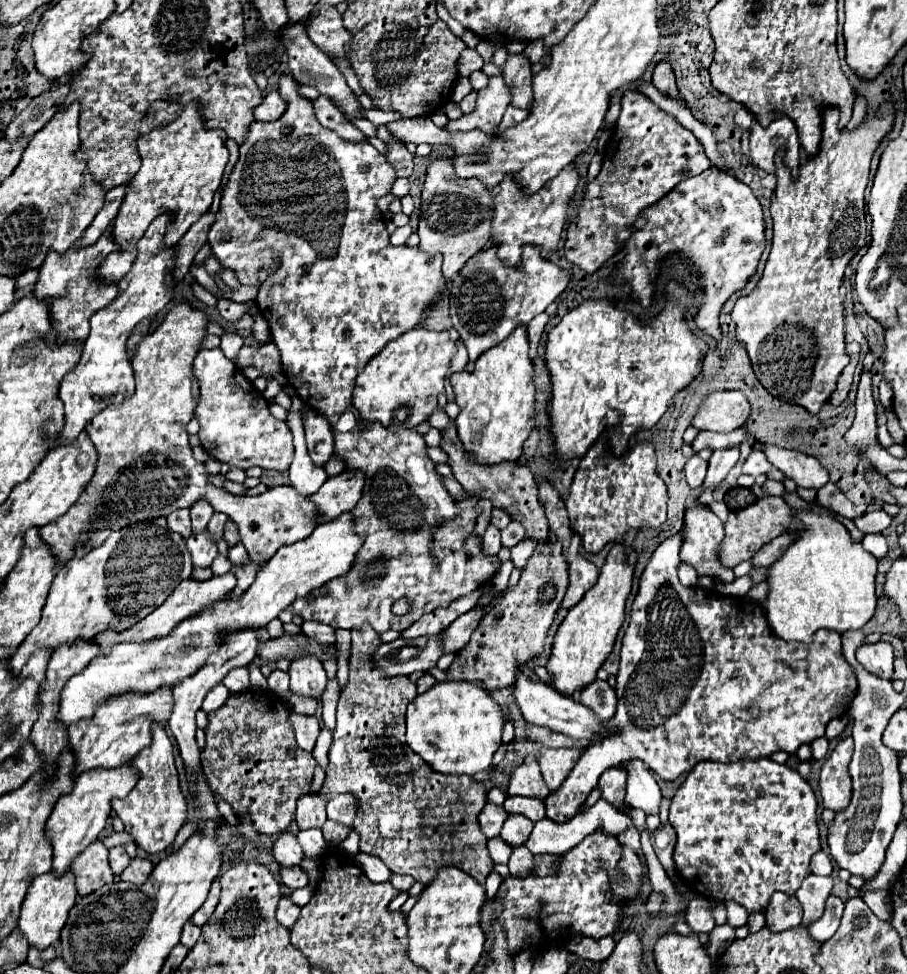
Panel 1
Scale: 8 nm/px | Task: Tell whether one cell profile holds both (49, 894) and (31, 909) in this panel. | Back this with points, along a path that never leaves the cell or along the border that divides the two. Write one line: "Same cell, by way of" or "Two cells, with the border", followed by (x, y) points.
Same cell, by way of (37, 898)

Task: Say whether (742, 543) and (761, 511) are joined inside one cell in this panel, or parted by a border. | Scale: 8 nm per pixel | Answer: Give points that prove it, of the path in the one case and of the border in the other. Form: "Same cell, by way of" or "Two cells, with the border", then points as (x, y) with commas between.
Same cell, by way of (752, 528)

